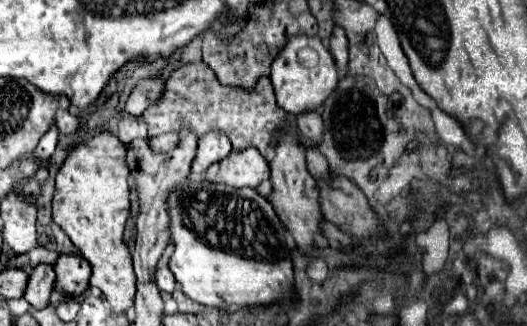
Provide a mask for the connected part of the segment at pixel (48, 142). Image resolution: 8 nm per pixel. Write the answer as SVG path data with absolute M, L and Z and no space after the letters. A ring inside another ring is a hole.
M53 125L53 129L49 129L49 133L45 133L45 137L41 137L37 149L33 151L33 157L39 157L39 159L51 157L55 147L57 147L57 141L59 141L59 135L57 135L57 129Z

